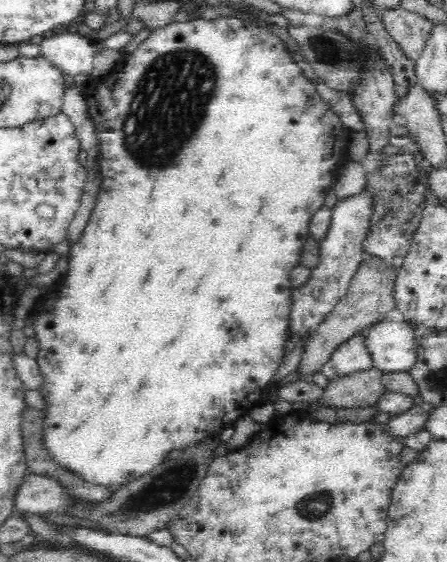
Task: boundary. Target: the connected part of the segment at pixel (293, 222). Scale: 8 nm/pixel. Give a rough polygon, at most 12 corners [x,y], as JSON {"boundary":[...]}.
{"boundary":[[257,20],[83,88],[101,186],[35,330],[126,485],[264,401],[348,162]]}

